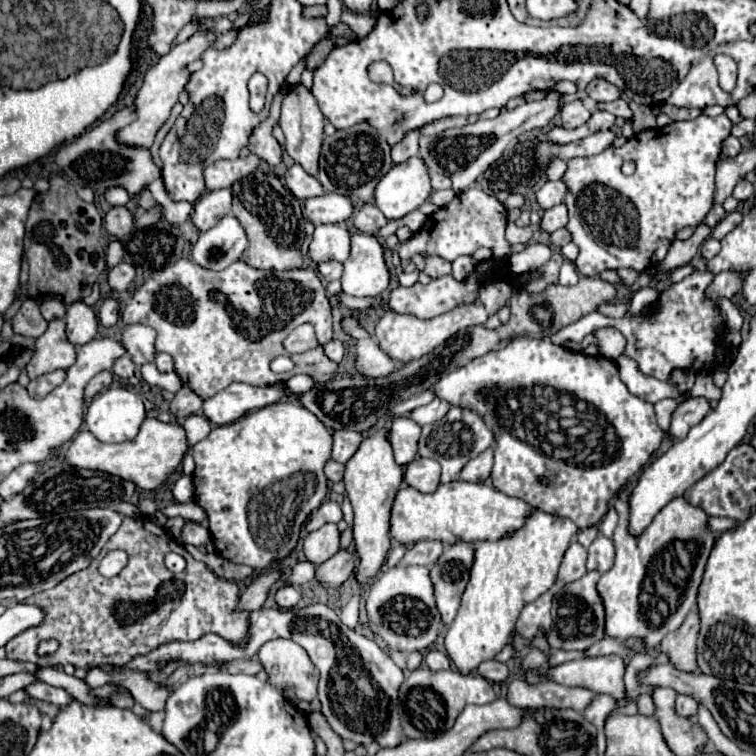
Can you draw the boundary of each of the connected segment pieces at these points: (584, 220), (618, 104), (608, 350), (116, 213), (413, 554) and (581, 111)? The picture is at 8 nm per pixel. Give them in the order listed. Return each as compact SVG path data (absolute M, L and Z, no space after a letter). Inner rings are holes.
M701 115L693 121L677 121L663 129L647 129L633 135L623 147L609 147L593 157L575 157L567 161L567 171L563 183L567 185L565 205L569 209L567 229L571 241L579 247L579 257L575 267L585 277L597 277L599 271L607 267L633 267L643 271L647 267L659 265L667 255L675 233L689 225L699 225L709 209L713 207L715 191L715 161L721 155L721 143L729 137L733 123L727 115L707 117ZM633 159L637 169L633 175L623 175L621 165Z
M617 99L613 103L605 103L605 105L597 105L597 109L605 109L617 117L631 117L631 109L623 99Z
M601 327L601 329L595 329L593 335L599 341L597 347L599 347L599 353L603 357L617 359L625 351L625 337L619 333L619 329L615 329L615 327Z
M113 207L105 213L105 229L113 237L129 235L133 229L133 215L127 207Z
M417 541L405 557L401 559L401 565L423 565L423 567L433 567L437 557L443 553L443 543L441 541Z
M573 101L573 103L567 103L563 109L561 109L561 127L563 129L577 129L581 125L585 125L589 121L591 113L589 109L581 103L581 101Z

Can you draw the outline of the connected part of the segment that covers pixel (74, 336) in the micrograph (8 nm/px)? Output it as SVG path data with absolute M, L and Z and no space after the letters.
M77 301L67 307L65 323L67 323L65 329L67 339L73 345L85 345L97 335L97 315L83 301Z

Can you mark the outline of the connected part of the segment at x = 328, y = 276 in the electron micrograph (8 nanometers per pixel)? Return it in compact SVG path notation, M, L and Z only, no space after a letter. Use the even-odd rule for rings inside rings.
M327 261L327 263L321 263L317 267L319 275L329 283L329 281L335 281L335 279L341 279L343 275L343 265L337 263L337 261Z

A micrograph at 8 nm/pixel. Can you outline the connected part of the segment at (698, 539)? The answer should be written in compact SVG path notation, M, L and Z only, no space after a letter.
M685 497L669 501L641 535L629 533L629 503L617 498L613 507L619 515L613 533L617 555L613 567L597 583L605 605L605 633L617 639L643 637L645 647L653 649L669 631L679 629L695 605L705 563L717 537L709 527L709 515L689 505Z

